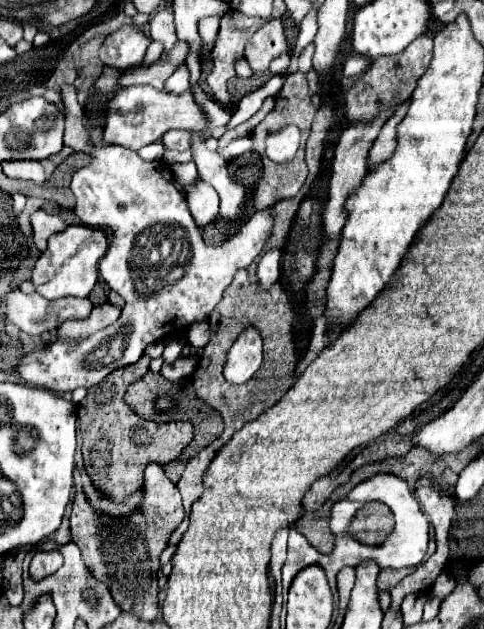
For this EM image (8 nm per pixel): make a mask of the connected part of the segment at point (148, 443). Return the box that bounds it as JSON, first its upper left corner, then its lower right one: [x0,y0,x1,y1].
[77,355,193,503]

